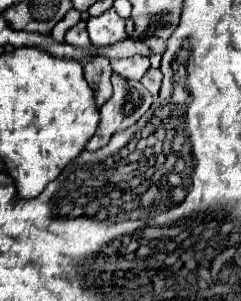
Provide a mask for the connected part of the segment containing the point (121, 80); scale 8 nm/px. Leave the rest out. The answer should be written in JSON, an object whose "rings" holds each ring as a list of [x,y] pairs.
{"rings":[[[112,73],[112,85],[114,93],[100,109],[102,119],[96,135],[86,145],[88,151],[102,149],[110,141],[112,133],[134,125],[154,101],[154,97],[148,93],[148,89],[144,89],[140,81],[128,81],[126,77]]]}

